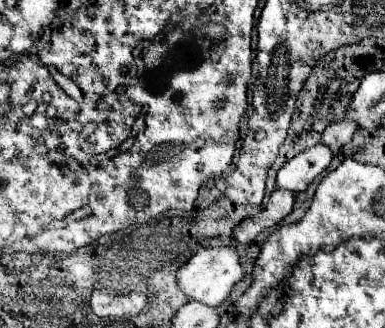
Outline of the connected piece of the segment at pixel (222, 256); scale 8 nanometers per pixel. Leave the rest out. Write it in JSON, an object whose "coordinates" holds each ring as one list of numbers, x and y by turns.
{"coordinates":[[209,247,209,249,199,249,179,271,177,271,177,281,183,289,183,293,189,299,197,299,207,305,221,305,231,289,245,277,245,271,239,261,239,253,235,247]]}

